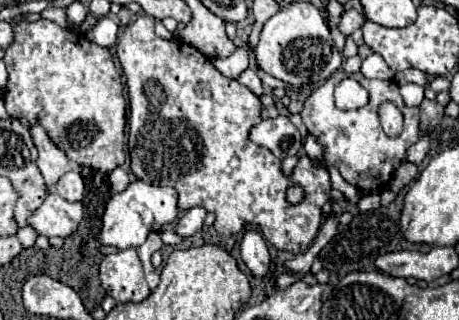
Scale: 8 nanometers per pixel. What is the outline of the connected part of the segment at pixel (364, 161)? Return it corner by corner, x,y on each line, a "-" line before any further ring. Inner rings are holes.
336,71
322,87
318,87
316,91
312,91
312,95
304,101
304,109
302,109
302,121
308,127
310,133
314,133
318,137
318,141
326,147
326,159
328,163
336,165
340,175
344,177
344,181
348,181
352,187
356,187
360,193
380,193
384,187
388,187
388,183
392,181
396,169
408,161
406,159
406,151
410,145
414,145
422,131
420,131
420,119
418,119
418,107
406,107
400,93
398,93
398,85
388,79
366,79
362,73
354,73
354,75
346,75
344,71
-
346,79
358,79
358,83
370,93
370,101
354,111
338,111
334,105
334,87
-
384,101
392,101
404,115
404,131
398,137
388,137
382,127
380,127
380,119
378,119
378,105

